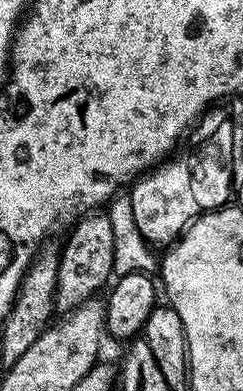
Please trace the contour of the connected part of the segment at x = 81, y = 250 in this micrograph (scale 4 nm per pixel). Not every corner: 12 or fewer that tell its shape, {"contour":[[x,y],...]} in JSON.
{"contour":[[91,211],[70,226],[55,307],[63,315],[106,290],[113,223]]}

